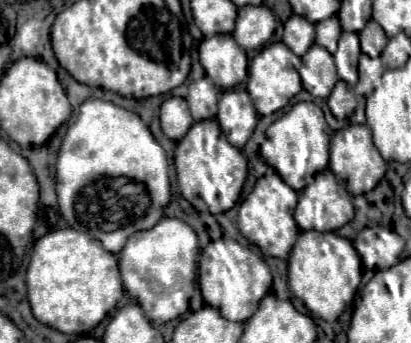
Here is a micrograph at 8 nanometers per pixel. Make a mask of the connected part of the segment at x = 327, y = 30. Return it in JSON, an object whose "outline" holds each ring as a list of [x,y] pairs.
{"outline":[[[331,16],[331,18],[327,18],[327,20],[321,20],[319,24],[315,24],[315,30],[317,30],[315,44],[327,48],[327,50],[333,54],[335,48],[337,48],[339,36],[341,36],[341,28],[339,28],[337,16]]]}

